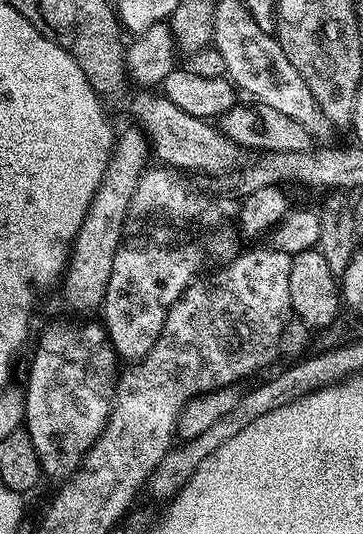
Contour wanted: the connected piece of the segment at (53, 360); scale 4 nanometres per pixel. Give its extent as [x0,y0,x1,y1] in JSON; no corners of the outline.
[24,317,120,480]

